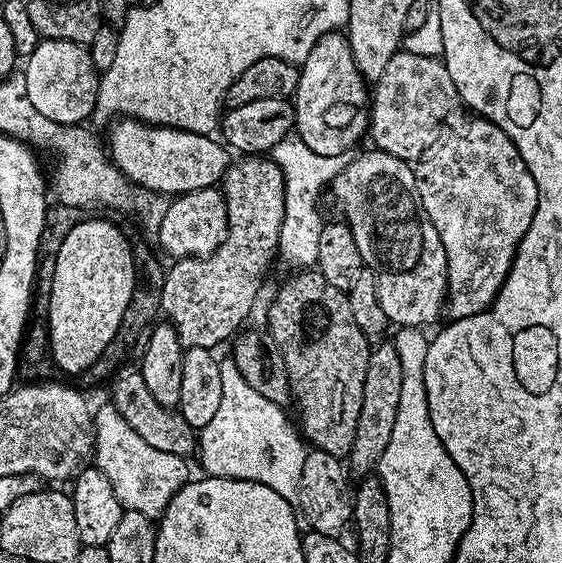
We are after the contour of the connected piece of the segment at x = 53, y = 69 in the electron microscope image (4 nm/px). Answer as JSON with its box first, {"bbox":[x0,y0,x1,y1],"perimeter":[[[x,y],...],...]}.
{"bbox":[24,39,101,125],"perimeter":[[[41,39],[24,65],[27,99],[31,99],[39,115],[47,115],[60,125],[79,125],[92,118],[101,79],[86,46],[67,43],[67,39]]]}

